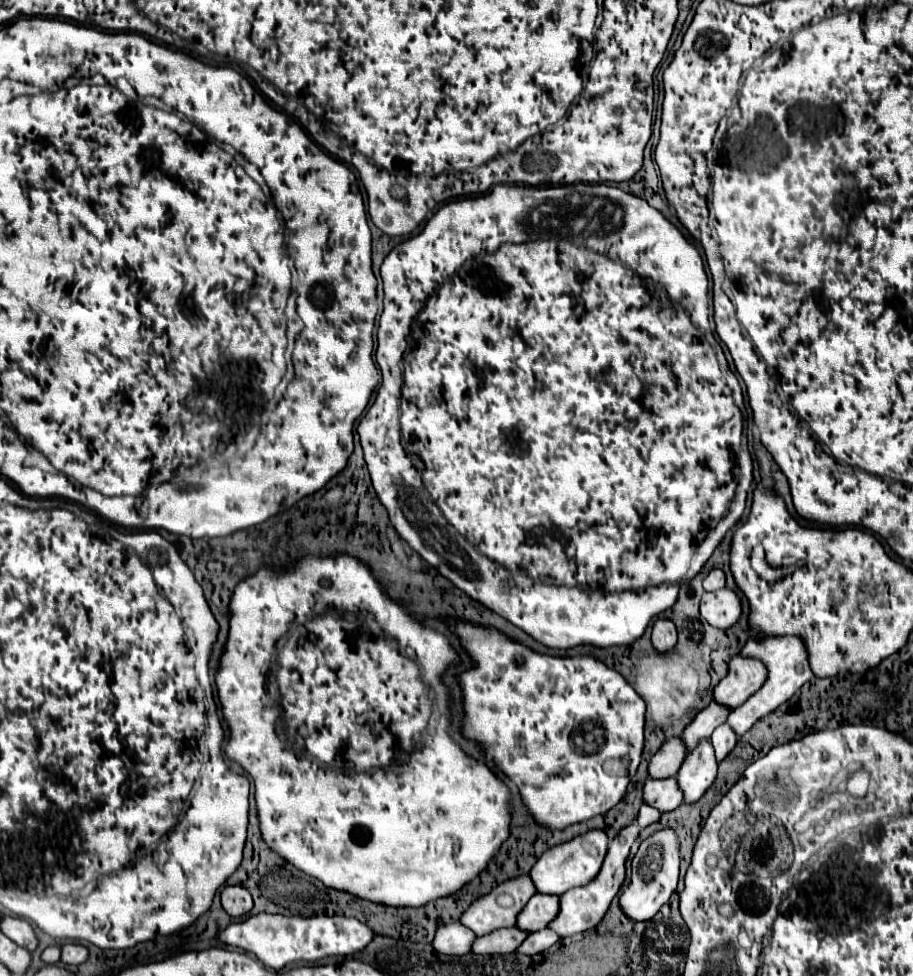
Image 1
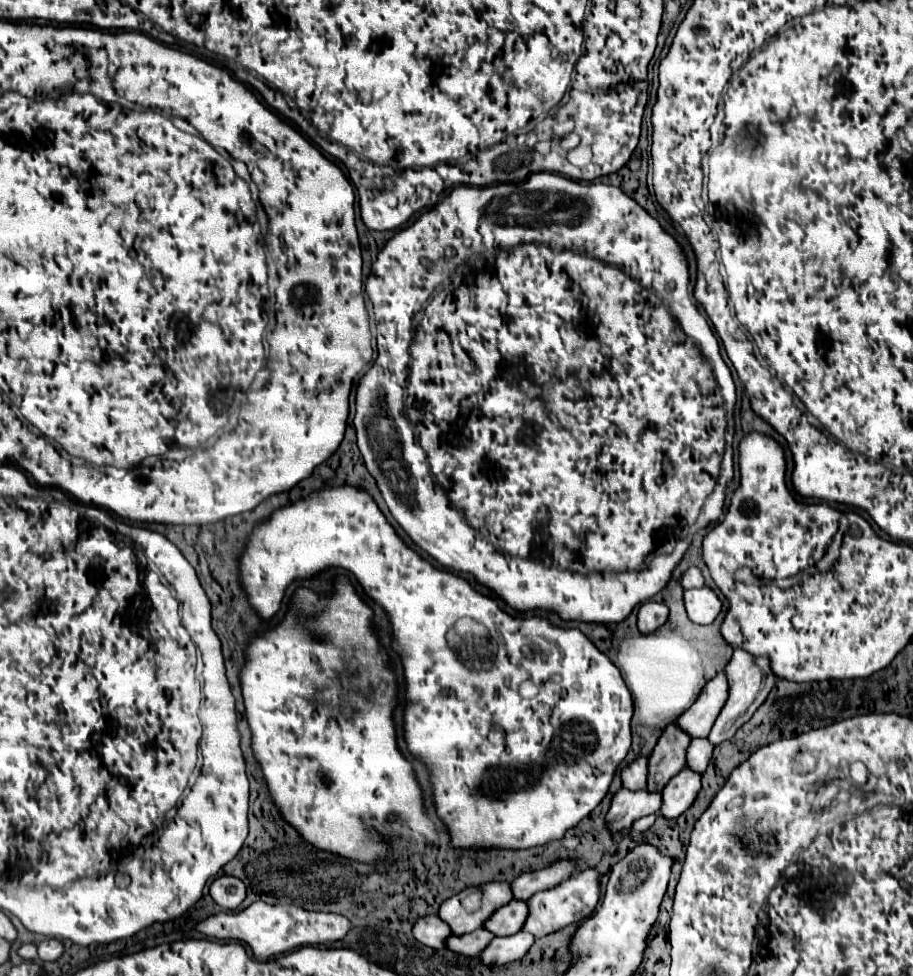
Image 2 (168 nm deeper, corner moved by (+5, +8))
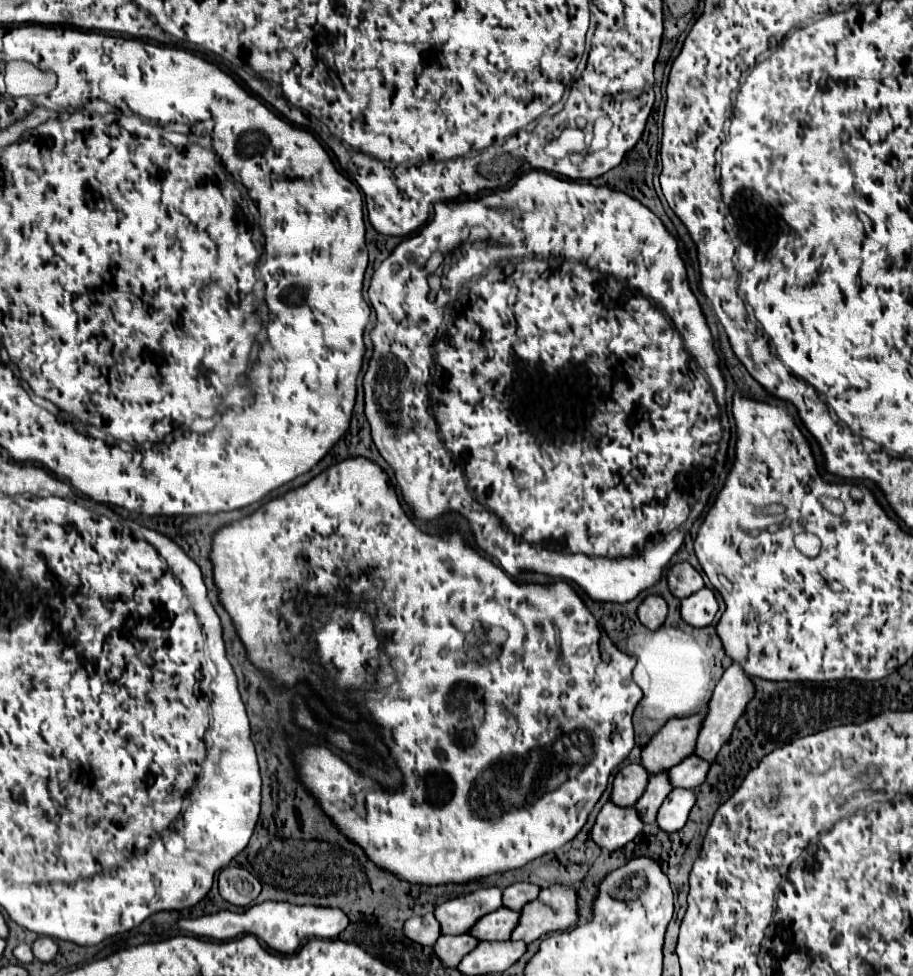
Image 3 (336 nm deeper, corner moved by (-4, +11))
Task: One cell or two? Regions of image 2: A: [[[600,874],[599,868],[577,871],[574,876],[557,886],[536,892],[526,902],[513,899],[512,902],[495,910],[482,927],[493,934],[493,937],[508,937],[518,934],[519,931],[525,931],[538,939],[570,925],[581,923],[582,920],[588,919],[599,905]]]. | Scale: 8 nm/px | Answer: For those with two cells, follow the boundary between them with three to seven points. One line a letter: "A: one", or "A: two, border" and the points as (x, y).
A: two, border (526, 902), (527, 916), (524, 919), (522, 930)

